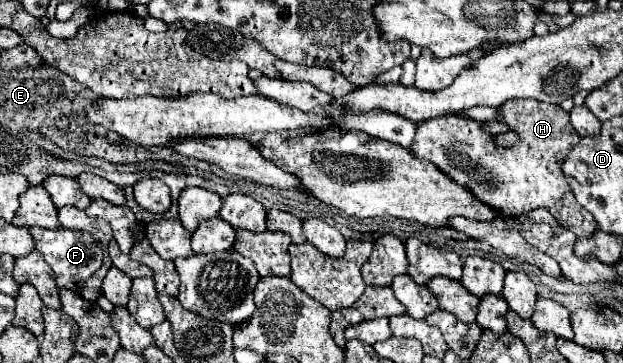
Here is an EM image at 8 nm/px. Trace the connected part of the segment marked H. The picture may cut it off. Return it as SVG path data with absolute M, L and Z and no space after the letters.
M506 101L498 107L498 121L506 123L518 135L516 145L498 145L494 135L482 129L482 121L450 115L418 125L410 153L432 161L444 175L466 187L484 205L502 213L502 217L518 217L546 207L564 229L570 229L578 237L590 237L596 231L596 221L576 201L560 169L570 149L580 141L578 133L566 125L566 111L558 105L542 105L538 101Z

